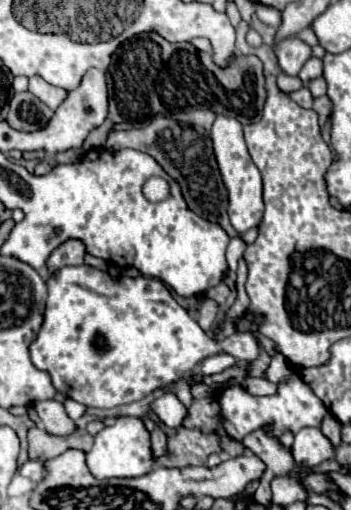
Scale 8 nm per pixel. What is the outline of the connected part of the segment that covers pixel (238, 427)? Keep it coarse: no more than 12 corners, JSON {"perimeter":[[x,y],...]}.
{"perimeter":[[297,376],[275,396],[229,386],[219,396],[235,440],[267,424],[285,430],[321,426],[327,412]]}

